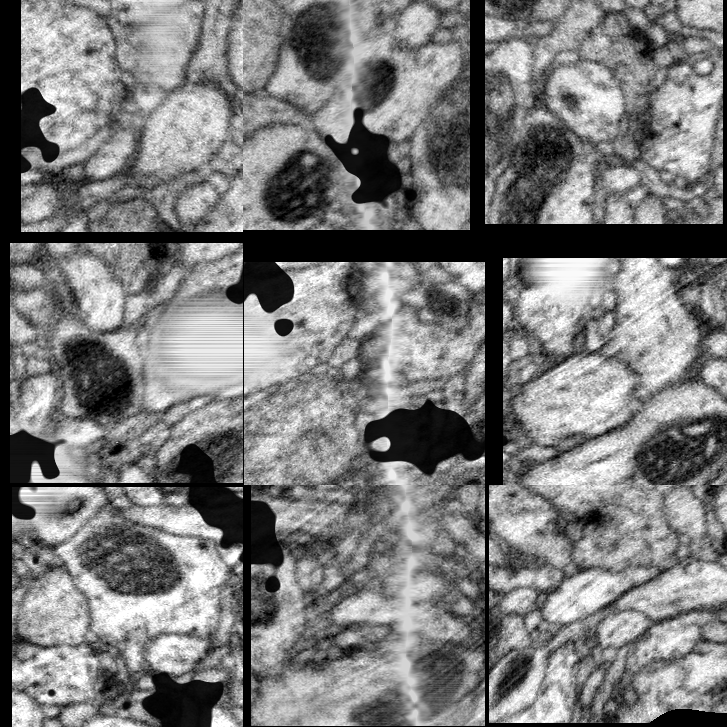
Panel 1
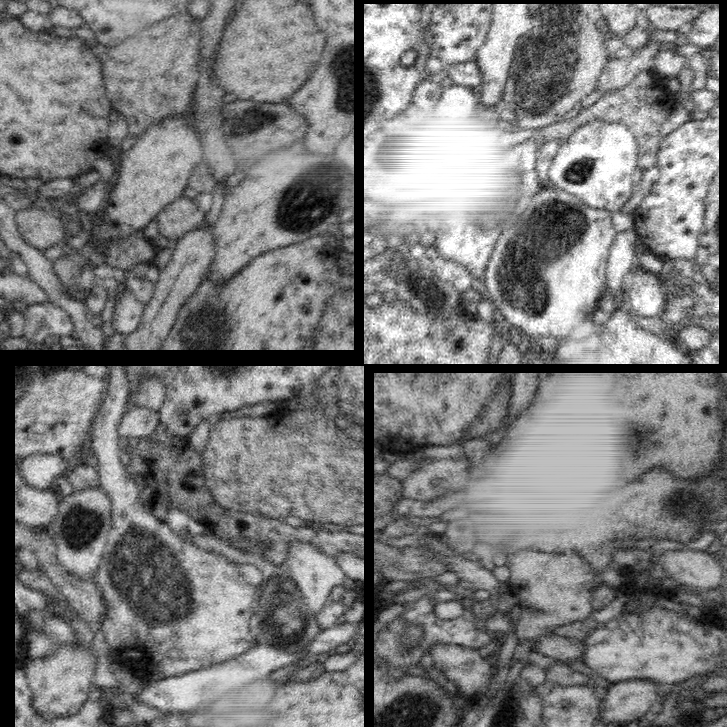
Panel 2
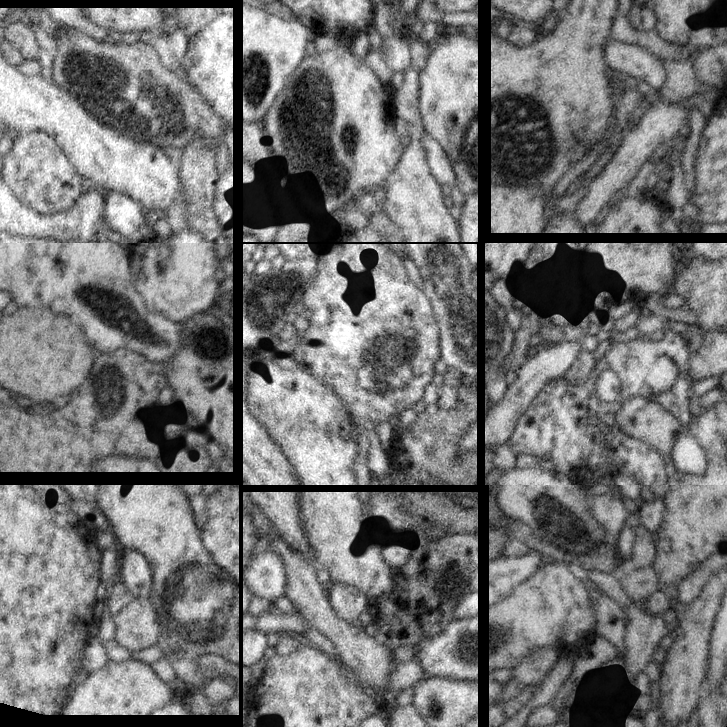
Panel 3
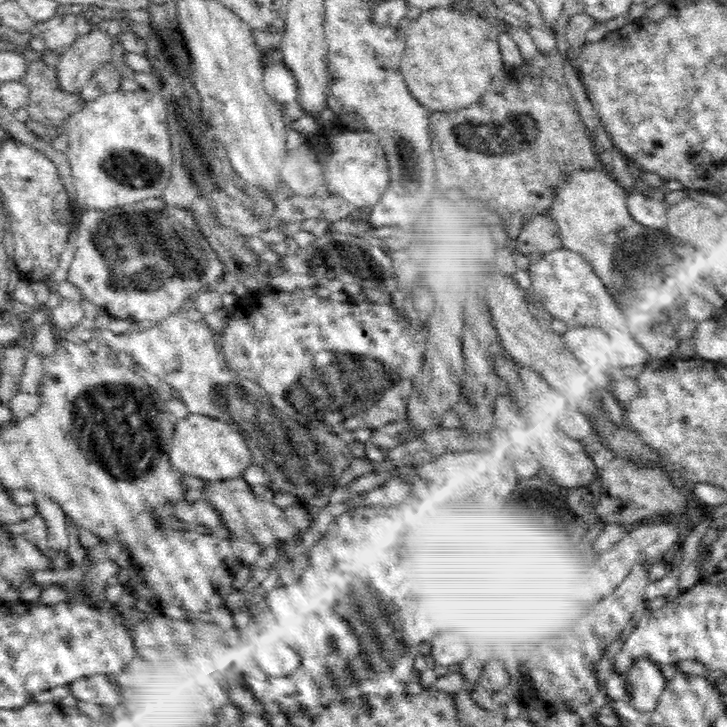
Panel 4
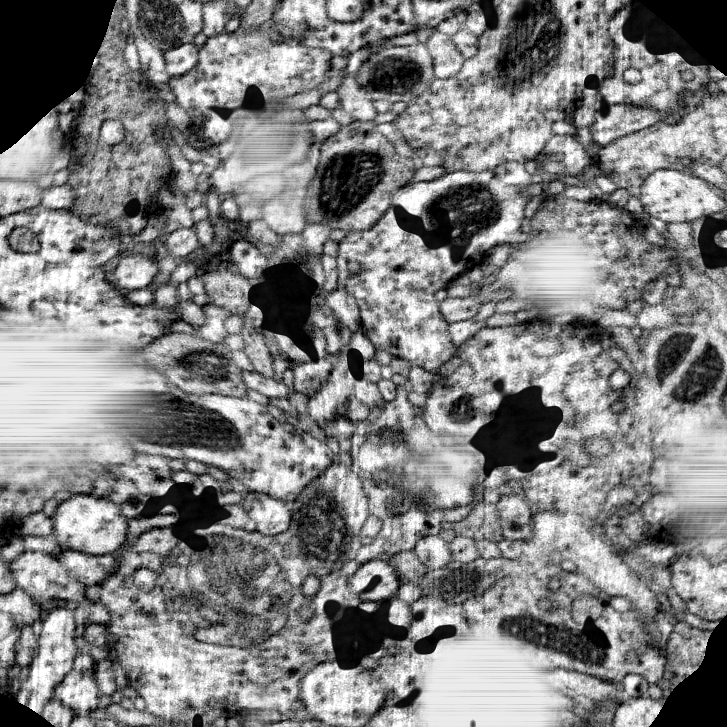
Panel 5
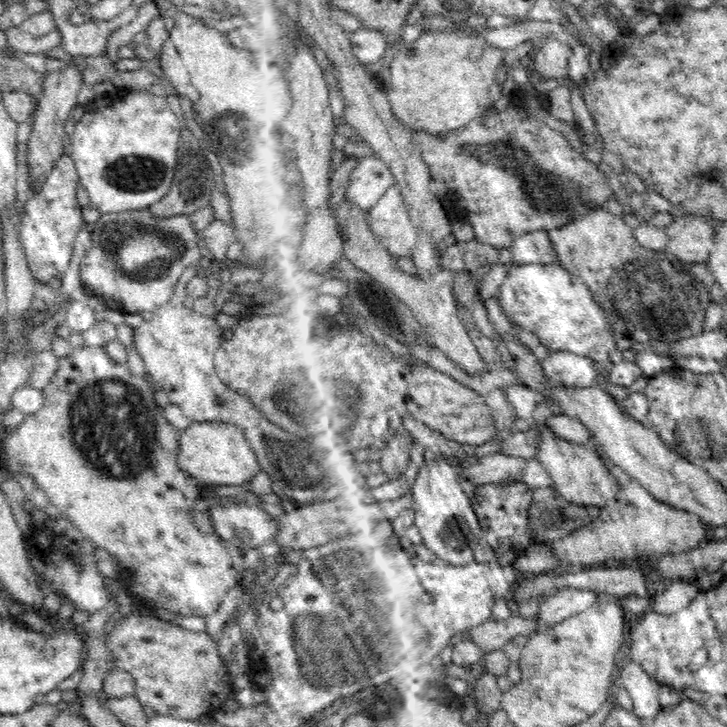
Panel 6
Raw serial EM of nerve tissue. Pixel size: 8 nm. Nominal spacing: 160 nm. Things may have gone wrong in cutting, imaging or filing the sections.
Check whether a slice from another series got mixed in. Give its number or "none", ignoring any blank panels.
5

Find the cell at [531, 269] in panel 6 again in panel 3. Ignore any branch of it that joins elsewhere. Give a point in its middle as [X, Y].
[229, 533]

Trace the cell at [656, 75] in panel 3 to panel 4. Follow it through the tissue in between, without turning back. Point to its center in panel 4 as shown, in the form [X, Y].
[16, 561]

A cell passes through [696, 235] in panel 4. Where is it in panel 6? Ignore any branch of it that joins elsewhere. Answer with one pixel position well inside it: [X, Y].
[690, 240]

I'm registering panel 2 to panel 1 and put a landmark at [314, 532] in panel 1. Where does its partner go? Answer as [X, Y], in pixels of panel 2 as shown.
[339, 566]

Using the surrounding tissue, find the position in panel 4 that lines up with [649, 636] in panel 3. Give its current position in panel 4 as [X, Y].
[549, 706]

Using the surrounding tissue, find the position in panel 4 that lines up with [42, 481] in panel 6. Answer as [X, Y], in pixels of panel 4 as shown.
[53, 482]

